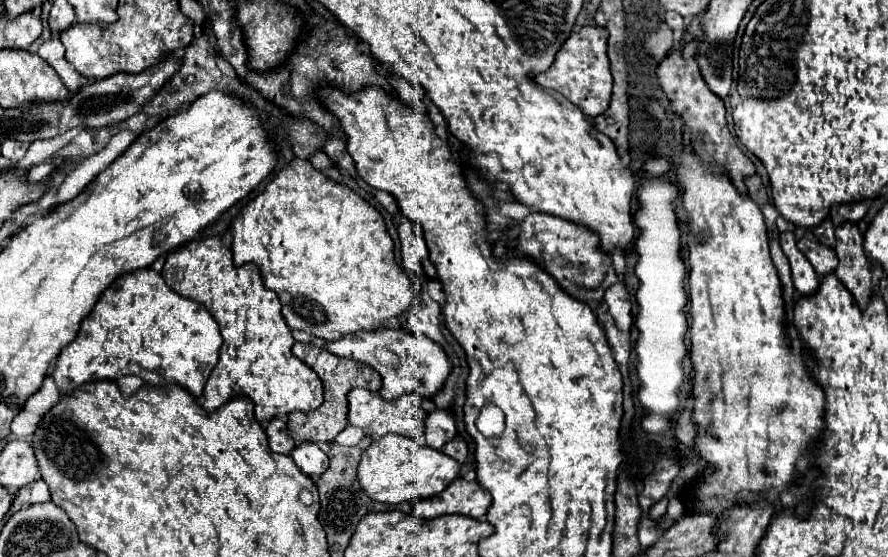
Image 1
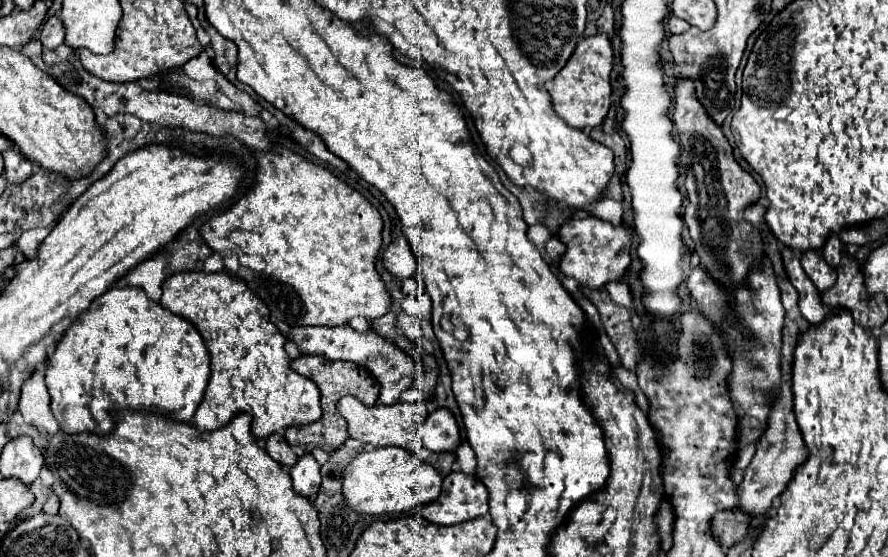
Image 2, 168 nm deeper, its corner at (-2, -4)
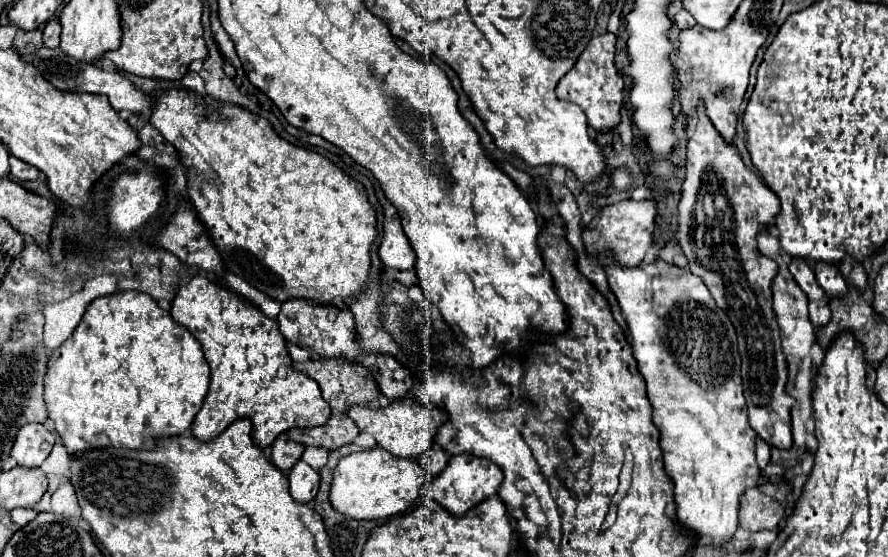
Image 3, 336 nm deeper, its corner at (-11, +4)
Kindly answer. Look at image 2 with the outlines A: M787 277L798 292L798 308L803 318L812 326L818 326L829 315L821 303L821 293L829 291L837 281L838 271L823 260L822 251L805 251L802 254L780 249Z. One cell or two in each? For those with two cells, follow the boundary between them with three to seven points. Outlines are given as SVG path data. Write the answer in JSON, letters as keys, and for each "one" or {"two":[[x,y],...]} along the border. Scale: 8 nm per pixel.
{"A":{"two":[[799,254],[802,269],[820,293]]}}

